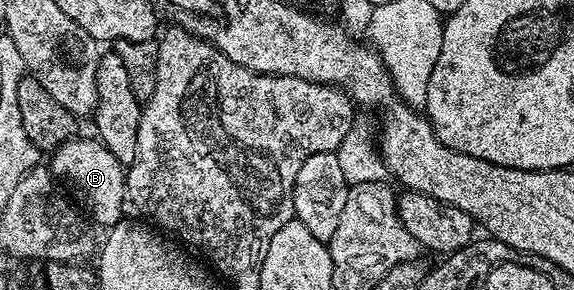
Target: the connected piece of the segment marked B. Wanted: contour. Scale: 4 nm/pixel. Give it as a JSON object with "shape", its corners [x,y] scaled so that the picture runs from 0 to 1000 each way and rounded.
{"shape":[[[125,469],[94,517],[87,534],[85,583],[111,645],[120,641],[118,659],[132,693],[141,690],[150,717],[146,728],[162,766],[166,759],[178,786],[192,786],[213,762],[216,741],[214,697],[218,710],[221,690],[218,579],[178,490],[164,472],[138,472]]]}

